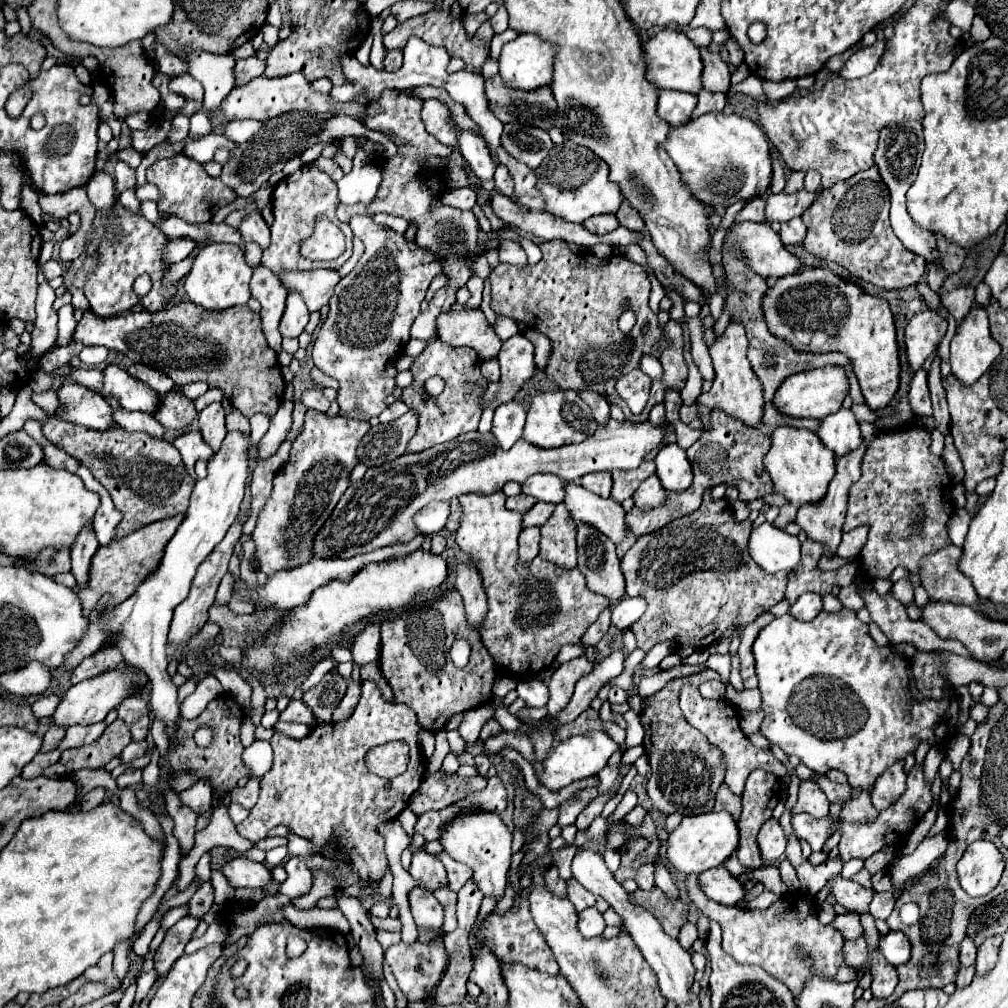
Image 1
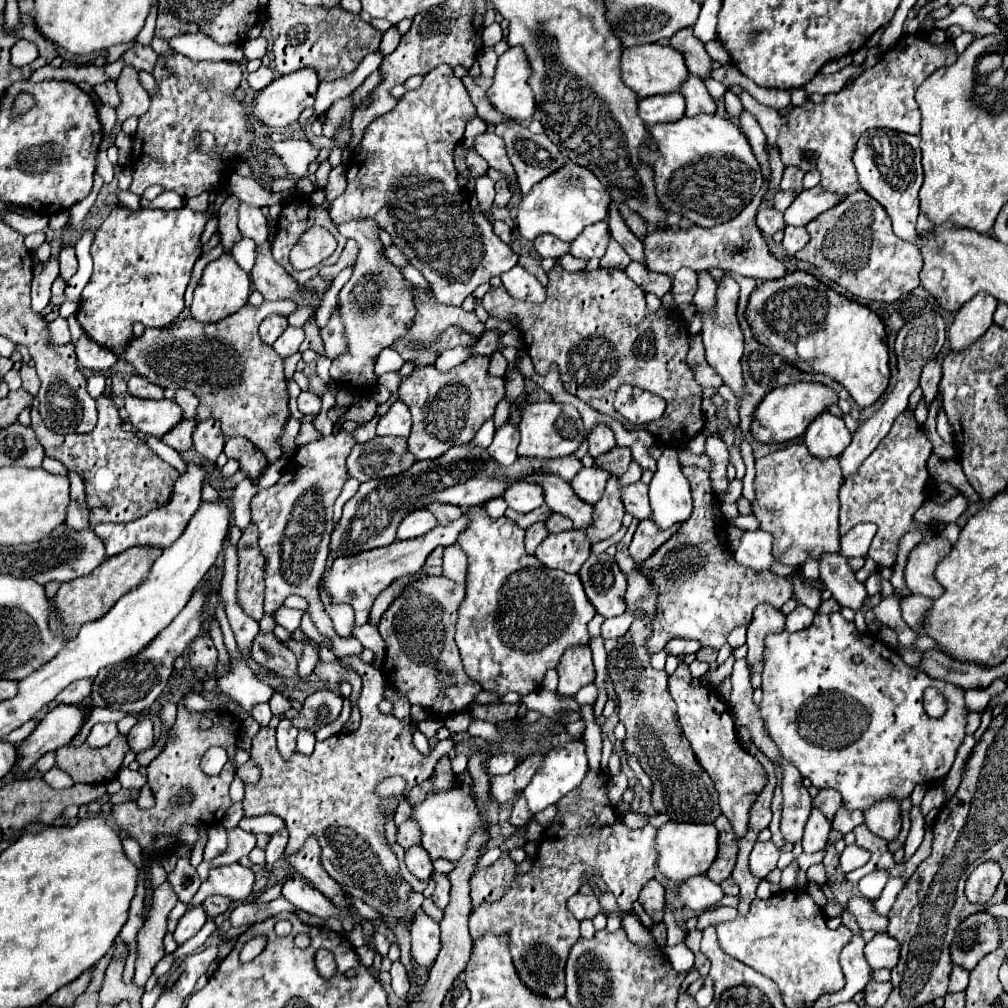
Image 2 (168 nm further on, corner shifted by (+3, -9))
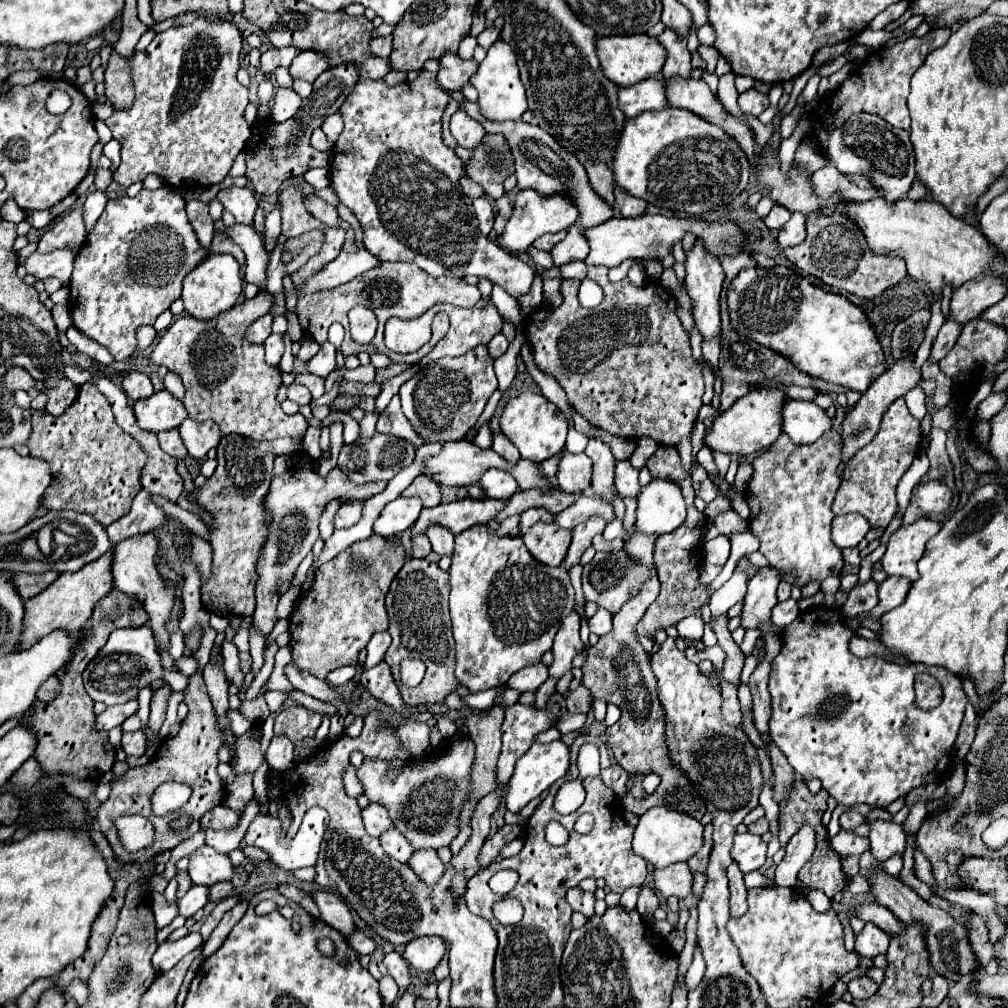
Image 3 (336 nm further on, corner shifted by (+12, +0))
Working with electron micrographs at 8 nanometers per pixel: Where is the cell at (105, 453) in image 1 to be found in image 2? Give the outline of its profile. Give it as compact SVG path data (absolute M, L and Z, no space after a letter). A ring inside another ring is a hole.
M106 395L96 399L98 423L90 433L58 435L50 431L40 413L32 409L32 427L46 451L46 457L60 461L68 471L82 477L86 485L86 507L90 511L90 525L124 523L146 515L168 503L178 471L162 461L142 439L122 429L118 407Z

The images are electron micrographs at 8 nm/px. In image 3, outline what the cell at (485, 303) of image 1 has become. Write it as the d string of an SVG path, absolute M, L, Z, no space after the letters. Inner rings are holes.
M415 364L400 375L382 383L381 394L376 398L375 410L382 412L391 401L392 397L398 394L401 385L411 379L419 370L421 370L421 367L419 364Z

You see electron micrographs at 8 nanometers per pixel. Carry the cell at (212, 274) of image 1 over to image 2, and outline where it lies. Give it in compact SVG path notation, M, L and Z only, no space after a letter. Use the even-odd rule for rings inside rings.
M222 253L220 259L206 265L204 275L194 289L194 301L190 305L190 313L200 323L216 323L236 313L240 307L244 307L248 303L248 297L250 297L250 275L238 267L232 255Z

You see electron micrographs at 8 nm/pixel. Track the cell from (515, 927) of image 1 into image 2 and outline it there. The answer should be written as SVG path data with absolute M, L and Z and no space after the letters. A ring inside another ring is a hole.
M588 771L584 781L576 791L570 791L560 803L556 803L556 817L544 829L542 839L538 843L538 853L530 871L516 875L516 881L510 883L510 889L502 895L500 901L482 903L470 915L470 935L472 939L479 939L488 933L508 933L510 937L510 955L514 959L516 973L520 975L522 983L534 991L536 995L544 997L564 997L564 963L568 959L568 951L580 939L580 921L566 909L568 897L576 895L582 885L582 877L586 875L590 883L594 883L594 875L598 873L600 879L608 885L608 889L616 895L620 909L630 911L634 901L638 899L642 887L654 877L656 867L656 851L654 851L654 837L656 829L646 825L642 829L630 829L622 823L622 815L608 799L610 779L602 771Z

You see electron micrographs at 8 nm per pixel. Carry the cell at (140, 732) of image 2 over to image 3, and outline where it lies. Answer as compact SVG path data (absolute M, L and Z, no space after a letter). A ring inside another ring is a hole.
M141 730L137 732L123 732L123 740L121 740L123 750L127 752L127 756L143 756L147 750L147 740L145 734Z

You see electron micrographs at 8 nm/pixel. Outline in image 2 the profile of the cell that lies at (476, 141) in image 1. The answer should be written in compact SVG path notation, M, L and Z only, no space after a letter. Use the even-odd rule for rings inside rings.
M480 177L476 179L476 199L478 199L478 207L490 215L492 203L494 203L494 181L490 177Z

